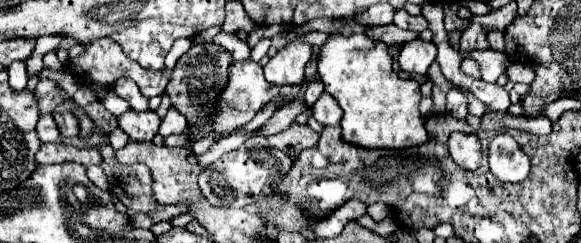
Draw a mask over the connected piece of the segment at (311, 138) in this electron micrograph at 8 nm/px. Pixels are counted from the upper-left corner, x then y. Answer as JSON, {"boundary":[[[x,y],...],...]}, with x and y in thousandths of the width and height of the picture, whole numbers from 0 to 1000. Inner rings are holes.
{"boundary":[[[503,510],[496,535],[478,543],[472,560],[461,560],[461,584],[468,609],[492,626],[503,658],[509,658],[516,642],[520,617],[537,609],[540,593],[547,593],[547,551],[530,527],[530,519],[516,519],[516,510]]]}

